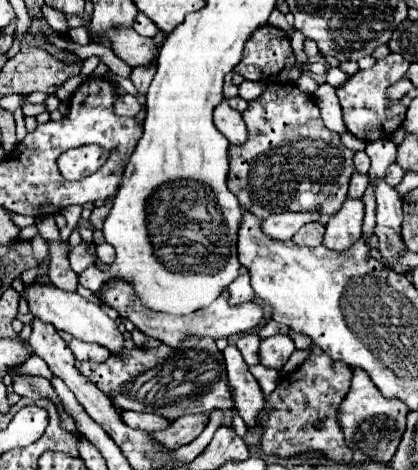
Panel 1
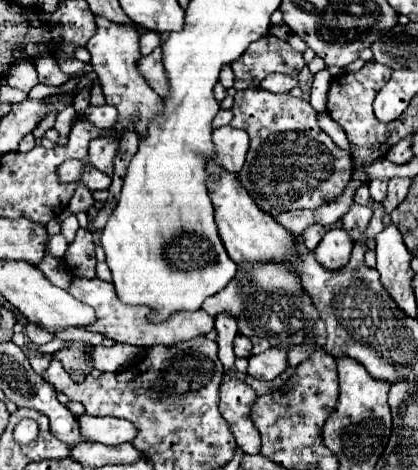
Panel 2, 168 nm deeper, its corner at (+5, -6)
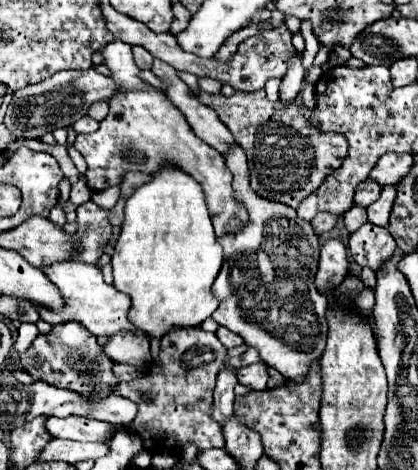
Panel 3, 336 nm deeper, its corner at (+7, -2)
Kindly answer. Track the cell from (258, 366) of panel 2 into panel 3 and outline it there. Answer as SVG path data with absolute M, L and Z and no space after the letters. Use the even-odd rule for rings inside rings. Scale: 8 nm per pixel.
M257 362L251 366L243 366L237 370L239 384L247 384L253 390L265 390L269 380L269 366L265 362Z

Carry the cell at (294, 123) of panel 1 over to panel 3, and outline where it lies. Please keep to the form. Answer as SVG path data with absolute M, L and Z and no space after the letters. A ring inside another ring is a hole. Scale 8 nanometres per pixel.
M255 90L255 92L235 92L233 96L225 98L225 96L211 96L201 92L199 100L213 108L219 116L221 122L231 130L231 134L235 136L235 140L241 144L241 148L247 154L249 160L249 174L251 174L251 188L257 192L257 196L267 198L267 200L275 200L281 204L287 204L291 208L297 208L297 204L301 200L305 200L309 194L313 194L323 182L325 178L335 172L347 154L347 138L343 134L337 132L321 132L319 128L315 128L303 114L303 108L291 100L291 102L271 102L265 96L265 90Z

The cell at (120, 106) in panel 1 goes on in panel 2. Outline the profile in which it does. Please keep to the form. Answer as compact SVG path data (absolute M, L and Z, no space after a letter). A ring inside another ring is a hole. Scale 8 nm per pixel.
M109 104L103 106L89 106L85 110L87 120L91 120L91 124L95 124L95 128L103 128L103 130L111 130L115 120L117 120L117 110Z

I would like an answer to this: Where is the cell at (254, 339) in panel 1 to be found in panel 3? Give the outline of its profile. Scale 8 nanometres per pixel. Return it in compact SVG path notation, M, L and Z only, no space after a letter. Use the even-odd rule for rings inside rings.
M219 326L219 330L217 330L215 334L217 334L217 338L221 340L221 344L223 344L225 348L235 348L235 346L241 346L241 344L243 344L243 338L241 338L241 336L229 332L229 330L223 328L223 326Z

